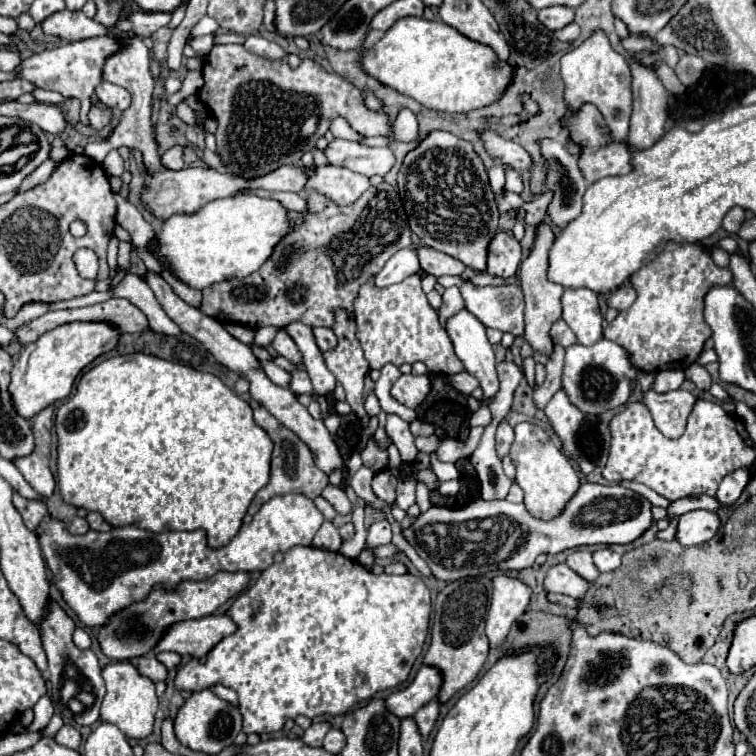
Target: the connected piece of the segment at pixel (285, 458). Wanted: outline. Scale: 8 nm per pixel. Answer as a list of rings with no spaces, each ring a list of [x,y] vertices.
[[[258,406],[254,410],[254,420],[260,428],[266,430],[266,434],[272,438],[274,442],[274,454],[272,454],[272,472],[270,472],[270,482],[256,492],[250,508],[248,508],[248,514],[256,514],[260,510],[260,506],[264,502],[268,502],[270,498],[278,496],[278,494],[288,494],[288,492],[294,492],[294,494],[304,494],[308,498],[316,498],[320,496],[320,492],[324,490],[324,486],[328,484],[328,476],[322,474],[322,470],[318,470],[318,466],[314,464],[312,460],[312,452],[310,448],[294,434],[290,432],[286,426],[282,426],[282,422],[278,418],[274,418],[264,406]]]

